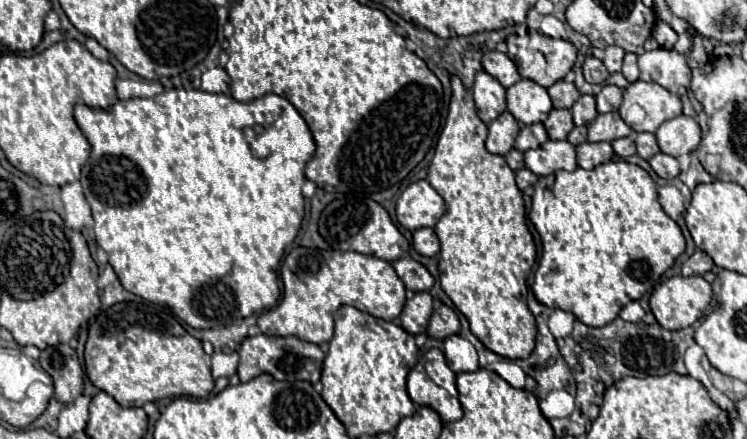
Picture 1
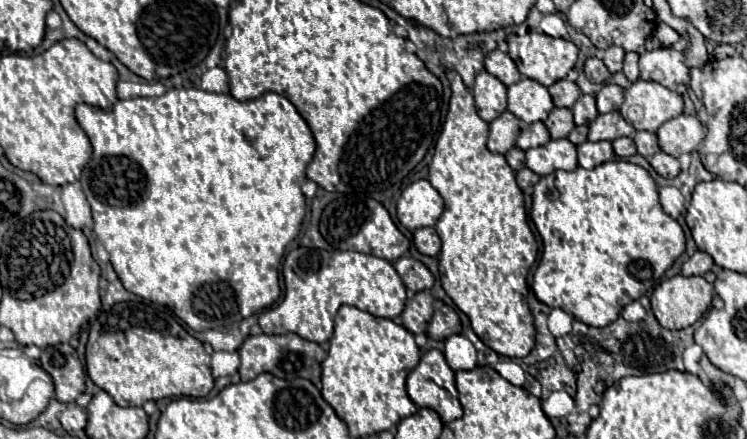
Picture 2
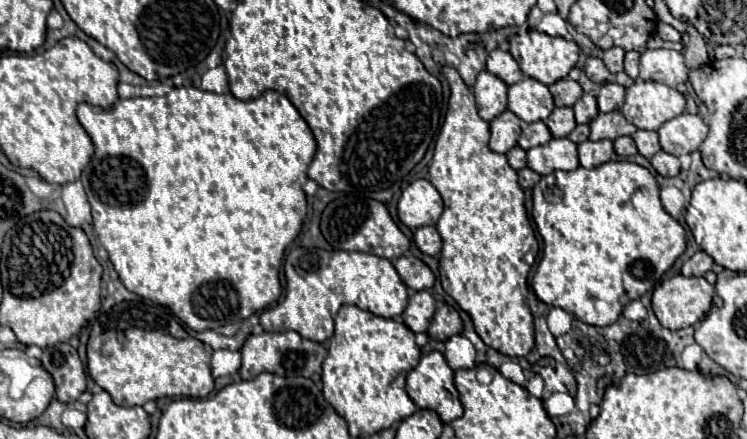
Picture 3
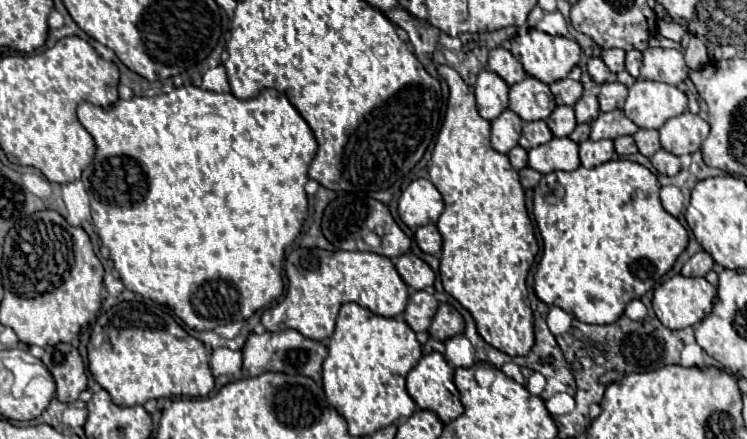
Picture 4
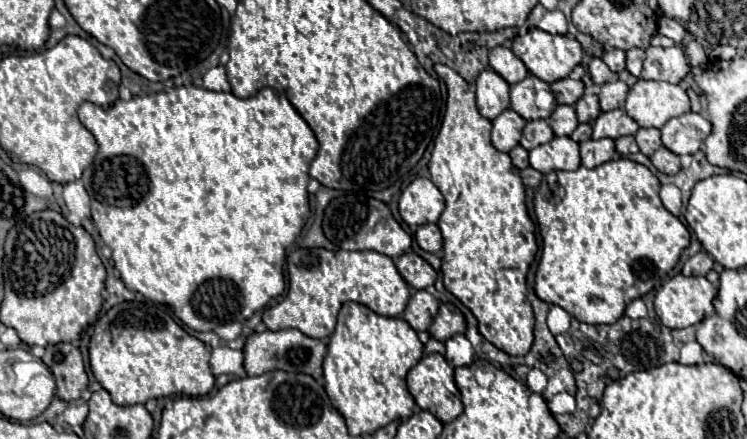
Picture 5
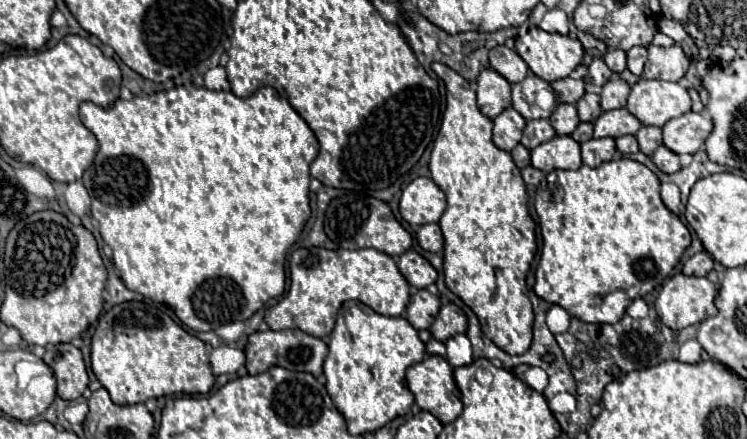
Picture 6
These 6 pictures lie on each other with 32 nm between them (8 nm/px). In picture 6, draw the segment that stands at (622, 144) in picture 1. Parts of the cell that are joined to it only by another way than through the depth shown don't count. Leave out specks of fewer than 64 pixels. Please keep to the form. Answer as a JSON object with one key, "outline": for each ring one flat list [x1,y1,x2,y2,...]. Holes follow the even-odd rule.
{"outline":[[620,136,618,140,616,140,616,148,618,148,618,152,620,154,634,154,634,152,638,152,638,142,636,142,636,138,634,136]]}

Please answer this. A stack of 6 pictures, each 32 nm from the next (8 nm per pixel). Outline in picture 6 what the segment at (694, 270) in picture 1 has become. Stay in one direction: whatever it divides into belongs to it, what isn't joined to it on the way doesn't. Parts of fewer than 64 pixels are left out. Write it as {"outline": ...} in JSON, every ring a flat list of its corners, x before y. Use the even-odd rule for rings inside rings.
{"outline":[[700,252,700,254,694,254,686,264,684,264,684,274,686,276,706,276,710,270,712,270,712,256,708,252]]}

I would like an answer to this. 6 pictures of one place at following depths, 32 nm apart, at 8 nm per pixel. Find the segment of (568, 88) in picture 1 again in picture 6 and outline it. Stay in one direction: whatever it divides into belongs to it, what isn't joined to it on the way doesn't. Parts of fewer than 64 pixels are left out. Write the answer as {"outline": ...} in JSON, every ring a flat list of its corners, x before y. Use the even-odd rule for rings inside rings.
{"outline":[[562,78,550,84,558,102,566,102,566,104,576,104,582,94,584,94,584,82,582,80,574,80,574,78]]}

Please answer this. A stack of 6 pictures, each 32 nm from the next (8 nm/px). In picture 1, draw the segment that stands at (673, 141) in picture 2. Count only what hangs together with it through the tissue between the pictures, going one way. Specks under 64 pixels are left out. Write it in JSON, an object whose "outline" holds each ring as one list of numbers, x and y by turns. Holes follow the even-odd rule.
{"outline":[[684,114,672,120,666,120,656,130,656,140,658,140,660,150,674,158,694,152,700,144,700,138,702,138,702,132,700,132,698,122]]}

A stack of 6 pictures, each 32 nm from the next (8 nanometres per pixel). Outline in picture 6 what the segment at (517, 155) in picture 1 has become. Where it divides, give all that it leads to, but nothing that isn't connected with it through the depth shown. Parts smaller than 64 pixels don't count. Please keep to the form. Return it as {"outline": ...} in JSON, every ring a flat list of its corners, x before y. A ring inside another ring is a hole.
{"outline":[[518,144,510,154,512,154,512,160,514,160,514,164,516,164,518,168,530,166,530,150,526,150,522,144]]}

